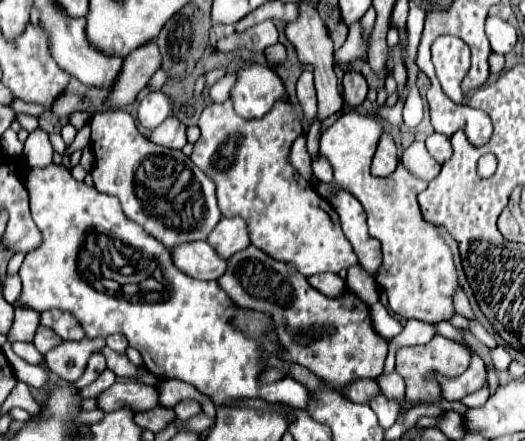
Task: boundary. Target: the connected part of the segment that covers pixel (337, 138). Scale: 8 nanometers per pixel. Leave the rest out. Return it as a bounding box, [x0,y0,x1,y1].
[321,110,459,324]

